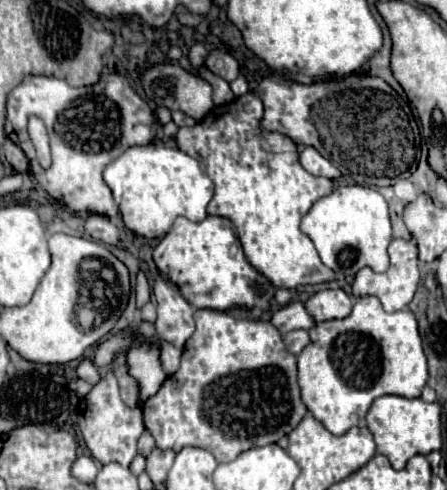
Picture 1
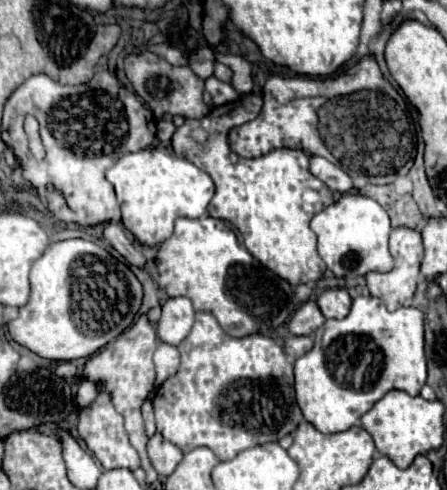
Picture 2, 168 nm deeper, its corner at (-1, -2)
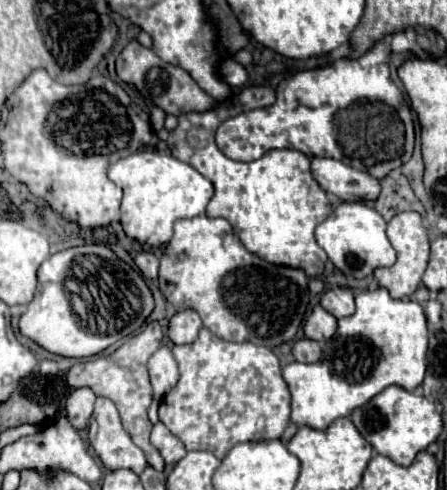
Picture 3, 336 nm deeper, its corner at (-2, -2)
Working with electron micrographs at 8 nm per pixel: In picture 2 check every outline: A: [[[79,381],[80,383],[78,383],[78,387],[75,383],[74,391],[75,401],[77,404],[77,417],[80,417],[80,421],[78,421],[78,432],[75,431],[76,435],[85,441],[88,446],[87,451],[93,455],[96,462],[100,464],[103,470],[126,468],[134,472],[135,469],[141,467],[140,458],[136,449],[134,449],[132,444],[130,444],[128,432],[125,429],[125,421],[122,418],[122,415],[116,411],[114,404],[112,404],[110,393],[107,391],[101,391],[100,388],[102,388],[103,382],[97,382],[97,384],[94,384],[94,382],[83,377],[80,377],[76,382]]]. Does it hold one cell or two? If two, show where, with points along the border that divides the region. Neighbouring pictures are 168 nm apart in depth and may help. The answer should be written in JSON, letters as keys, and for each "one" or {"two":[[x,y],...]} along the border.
{"A":{"two":[[97,384],[94,400],[77,413]]}}

